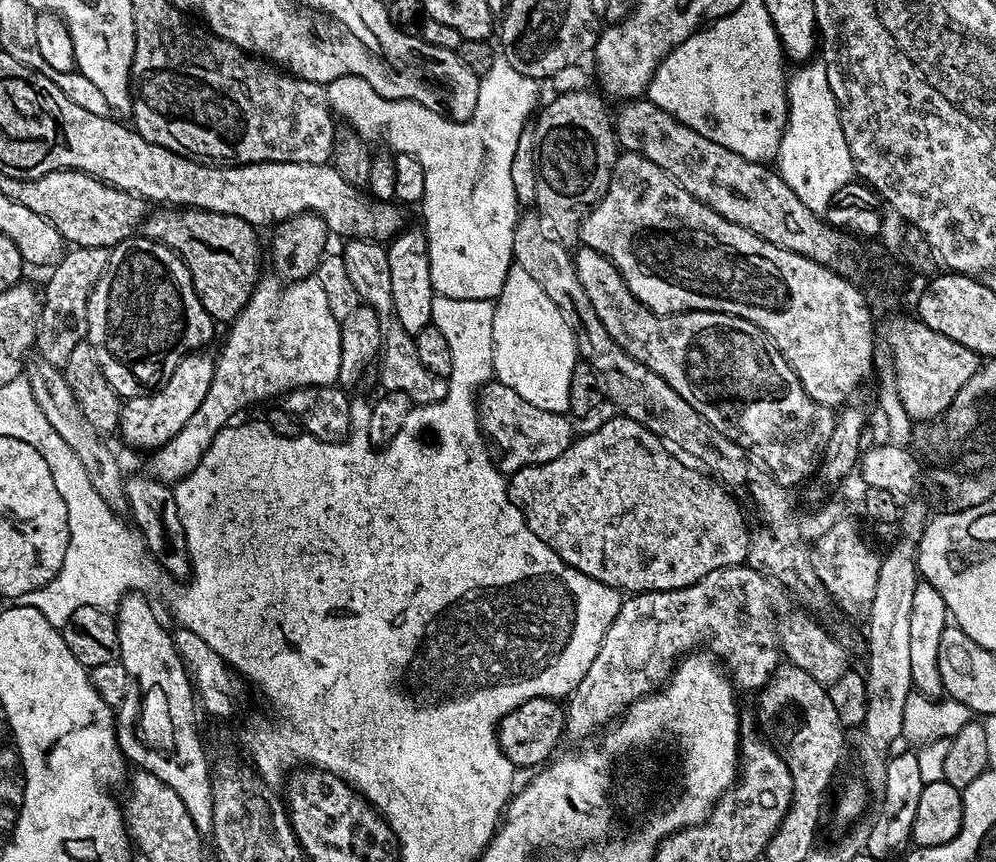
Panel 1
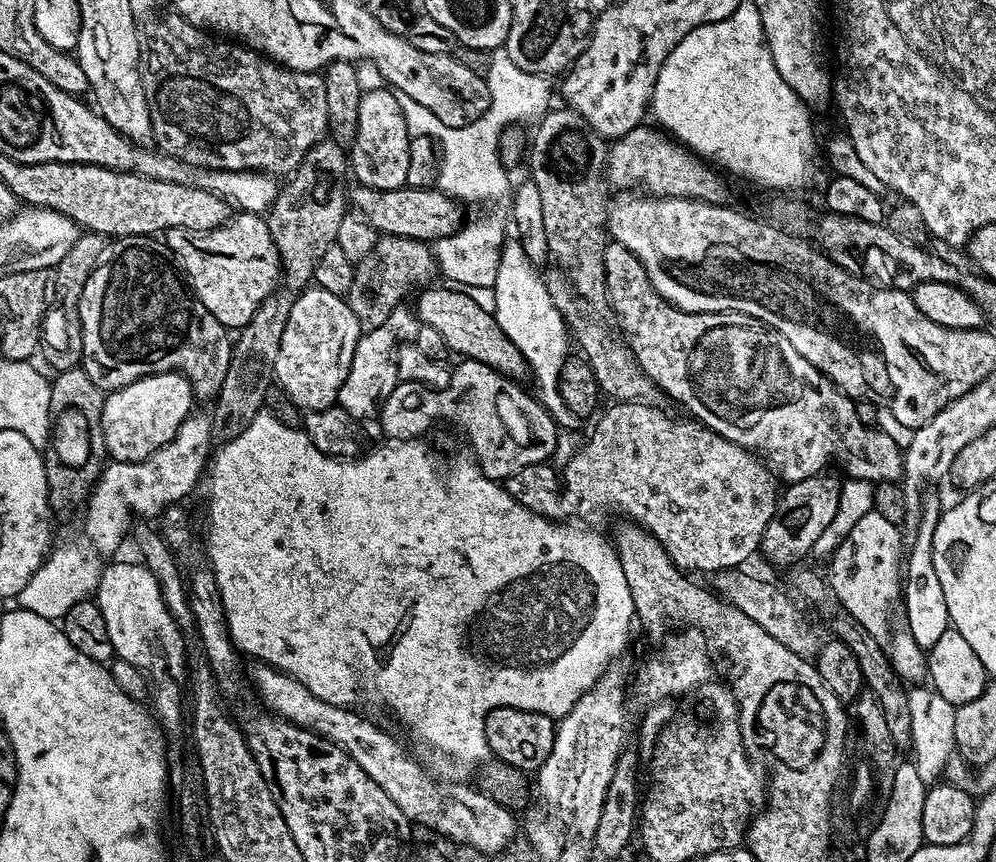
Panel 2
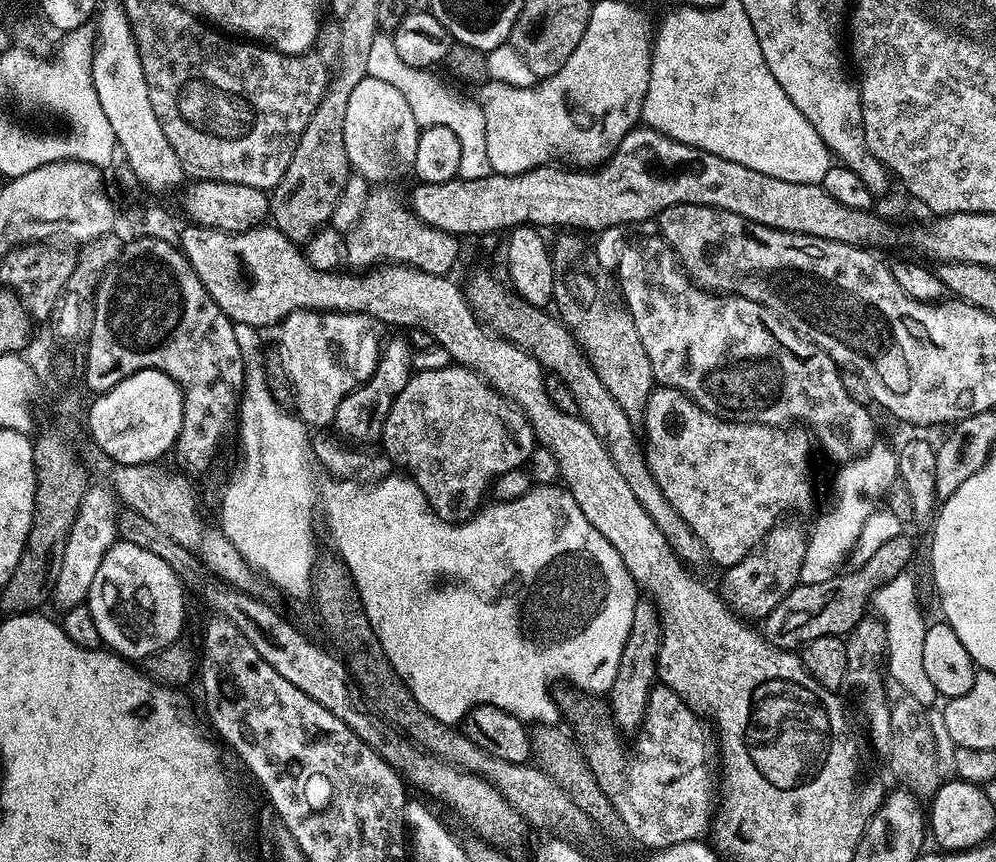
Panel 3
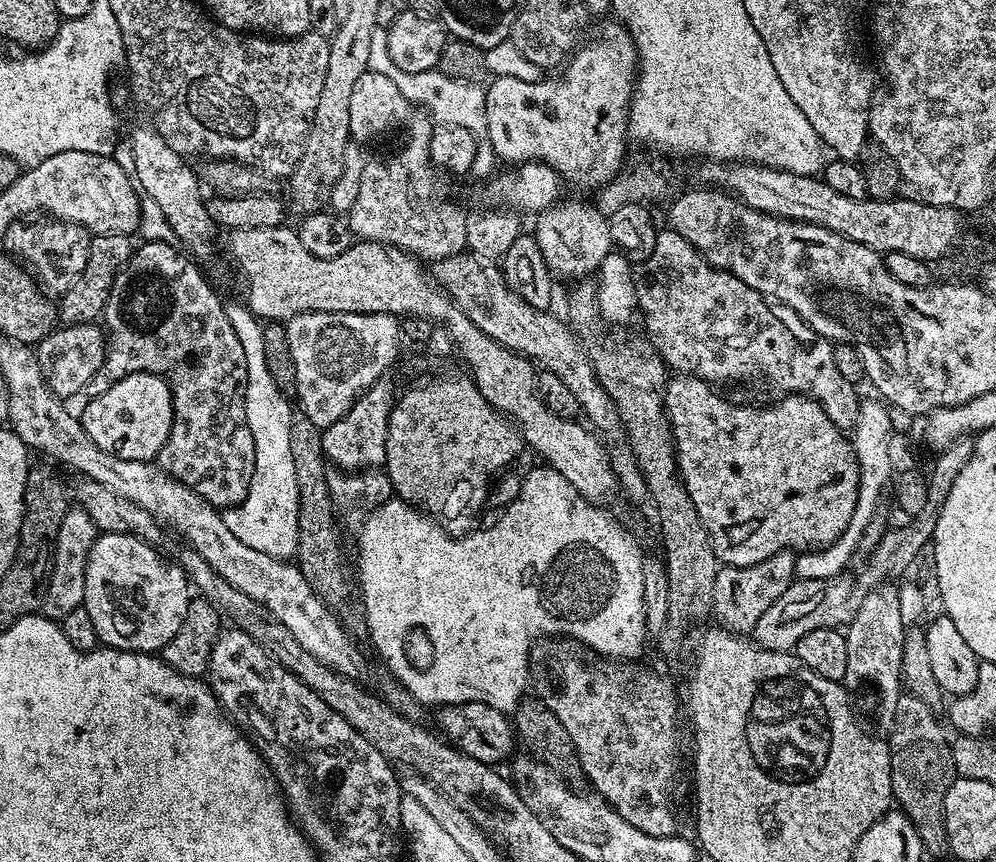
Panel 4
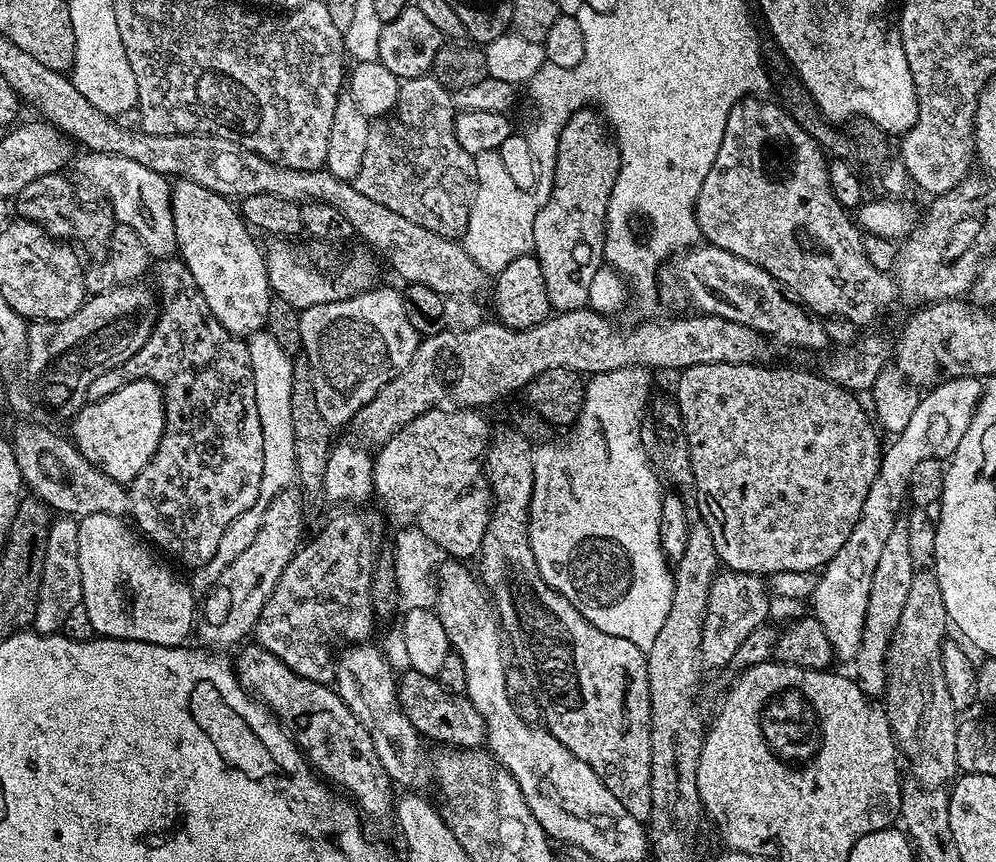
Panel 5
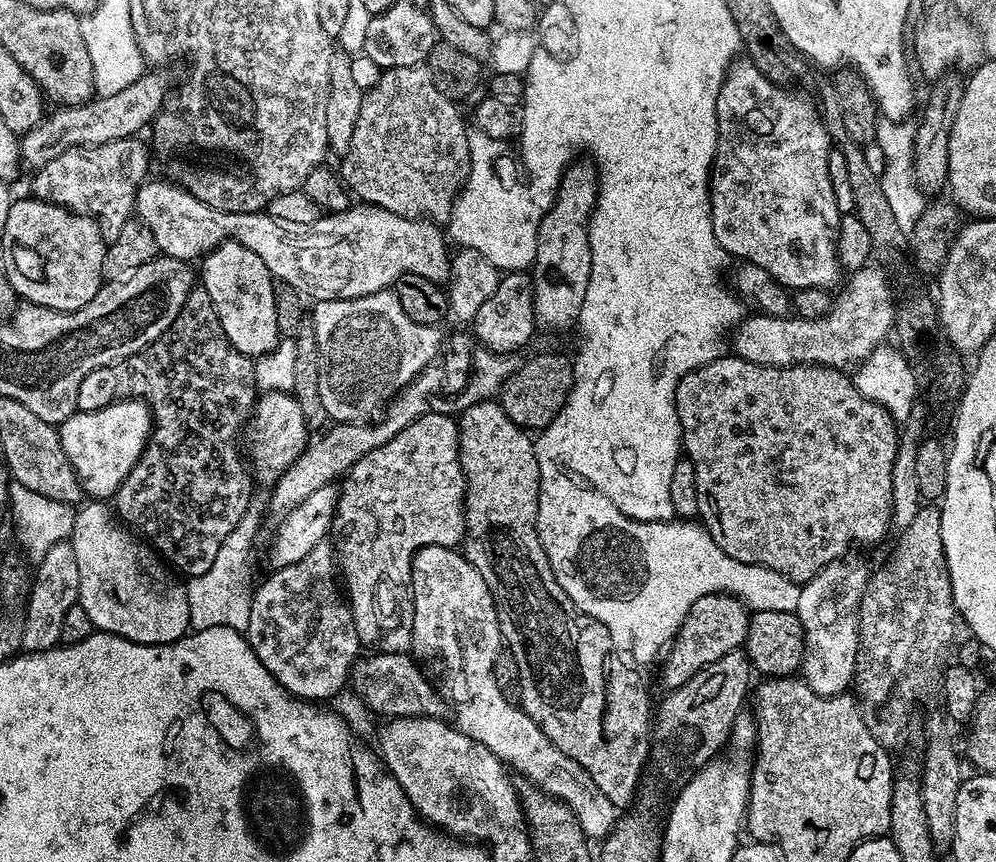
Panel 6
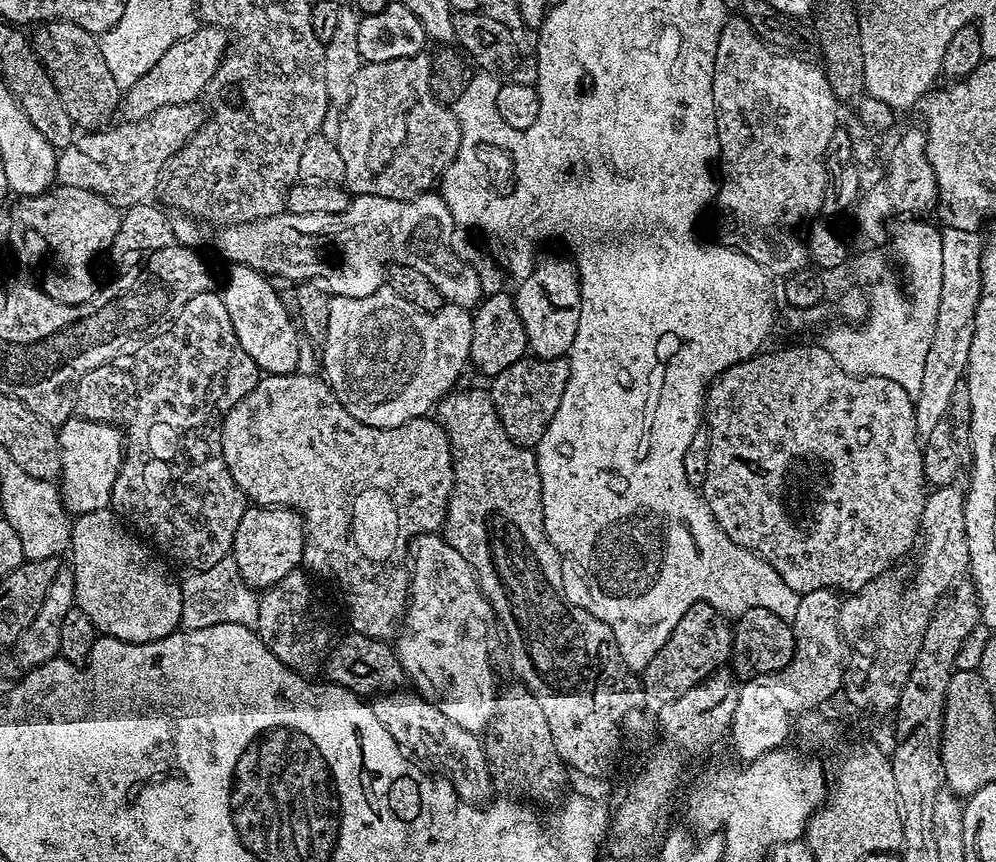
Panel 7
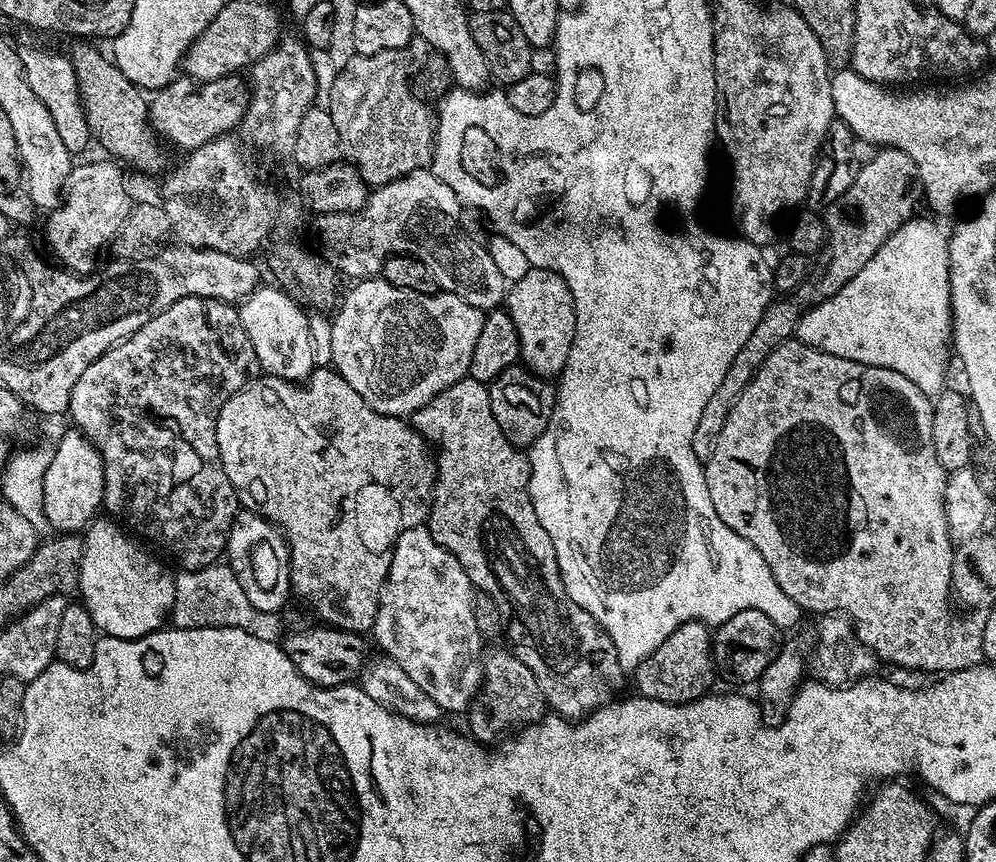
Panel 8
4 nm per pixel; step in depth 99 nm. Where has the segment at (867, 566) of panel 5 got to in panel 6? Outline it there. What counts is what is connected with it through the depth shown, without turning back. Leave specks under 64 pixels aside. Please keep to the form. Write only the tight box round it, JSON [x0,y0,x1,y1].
[795,558,871,696]

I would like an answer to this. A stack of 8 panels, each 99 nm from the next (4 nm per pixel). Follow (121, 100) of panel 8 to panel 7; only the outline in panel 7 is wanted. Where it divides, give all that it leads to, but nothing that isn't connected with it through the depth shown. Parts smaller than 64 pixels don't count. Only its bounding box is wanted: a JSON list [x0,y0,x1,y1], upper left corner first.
[30,20,122,129]

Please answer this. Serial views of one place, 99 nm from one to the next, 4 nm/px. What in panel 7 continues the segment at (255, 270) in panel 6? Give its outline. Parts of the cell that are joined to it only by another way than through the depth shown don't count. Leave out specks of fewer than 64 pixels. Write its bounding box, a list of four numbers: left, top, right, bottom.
[222,264,301,376]

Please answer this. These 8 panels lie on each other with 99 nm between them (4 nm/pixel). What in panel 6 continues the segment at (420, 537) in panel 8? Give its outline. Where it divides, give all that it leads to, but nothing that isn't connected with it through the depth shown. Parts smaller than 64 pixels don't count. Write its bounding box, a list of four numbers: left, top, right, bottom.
[412,544,618,838]

